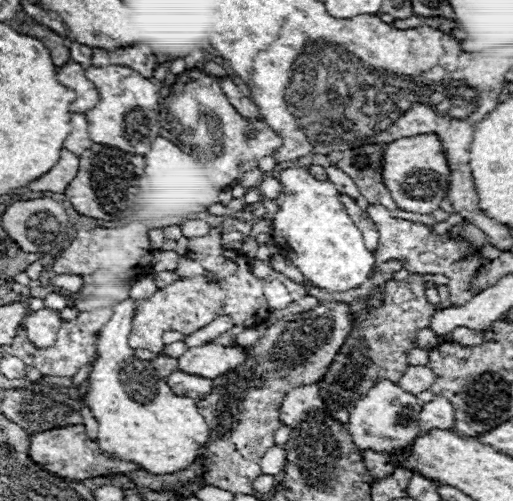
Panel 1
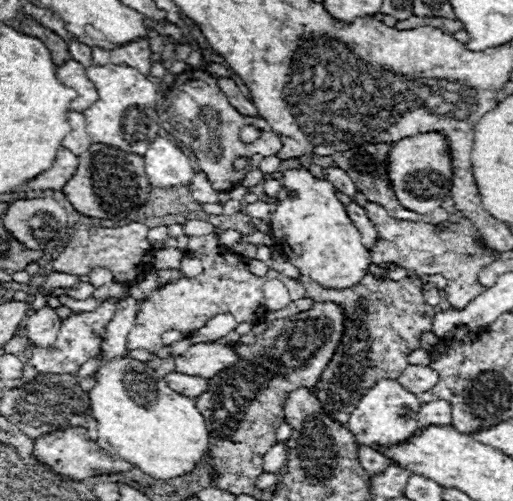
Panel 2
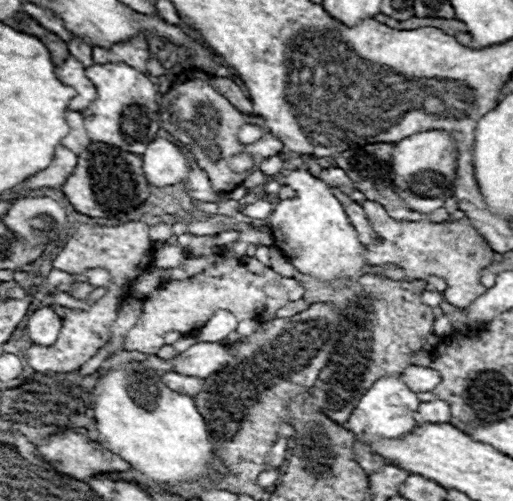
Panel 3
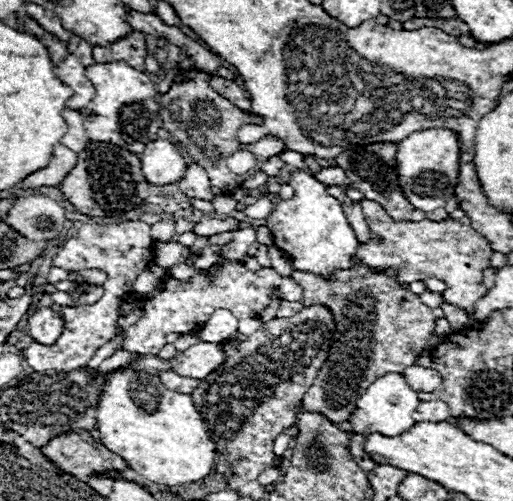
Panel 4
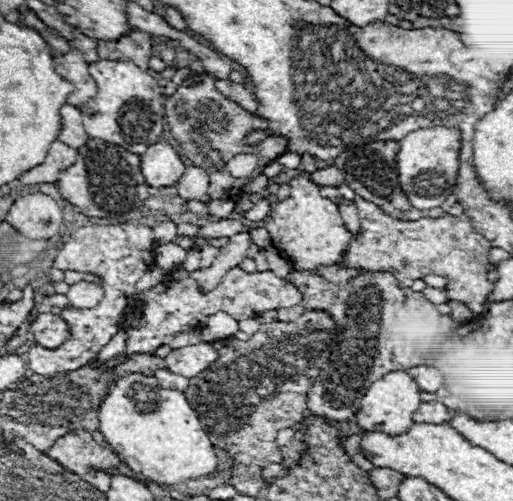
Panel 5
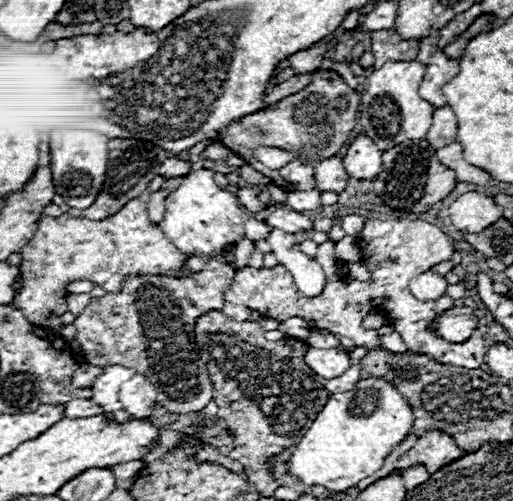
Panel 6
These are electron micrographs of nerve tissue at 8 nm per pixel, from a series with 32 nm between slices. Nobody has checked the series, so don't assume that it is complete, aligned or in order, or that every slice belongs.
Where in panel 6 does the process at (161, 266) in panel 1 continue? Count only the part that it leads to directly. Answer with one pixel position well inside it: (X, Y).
(346, 251)

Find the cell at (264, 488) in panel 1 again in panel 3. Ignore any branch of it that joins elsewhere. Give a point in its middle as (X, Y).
(269, 479)

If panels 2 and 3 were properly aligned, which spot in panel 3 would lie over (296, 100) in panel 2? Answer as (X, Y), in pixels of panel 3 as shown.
(296, 100)

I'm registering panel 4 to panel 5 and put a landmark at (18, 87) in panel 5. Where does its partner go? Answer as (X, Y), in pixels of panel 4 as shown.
(17, 91)

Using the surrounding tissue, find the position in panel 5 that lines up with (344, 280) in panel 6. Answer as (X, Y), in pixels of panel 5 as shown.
(171, 282)

